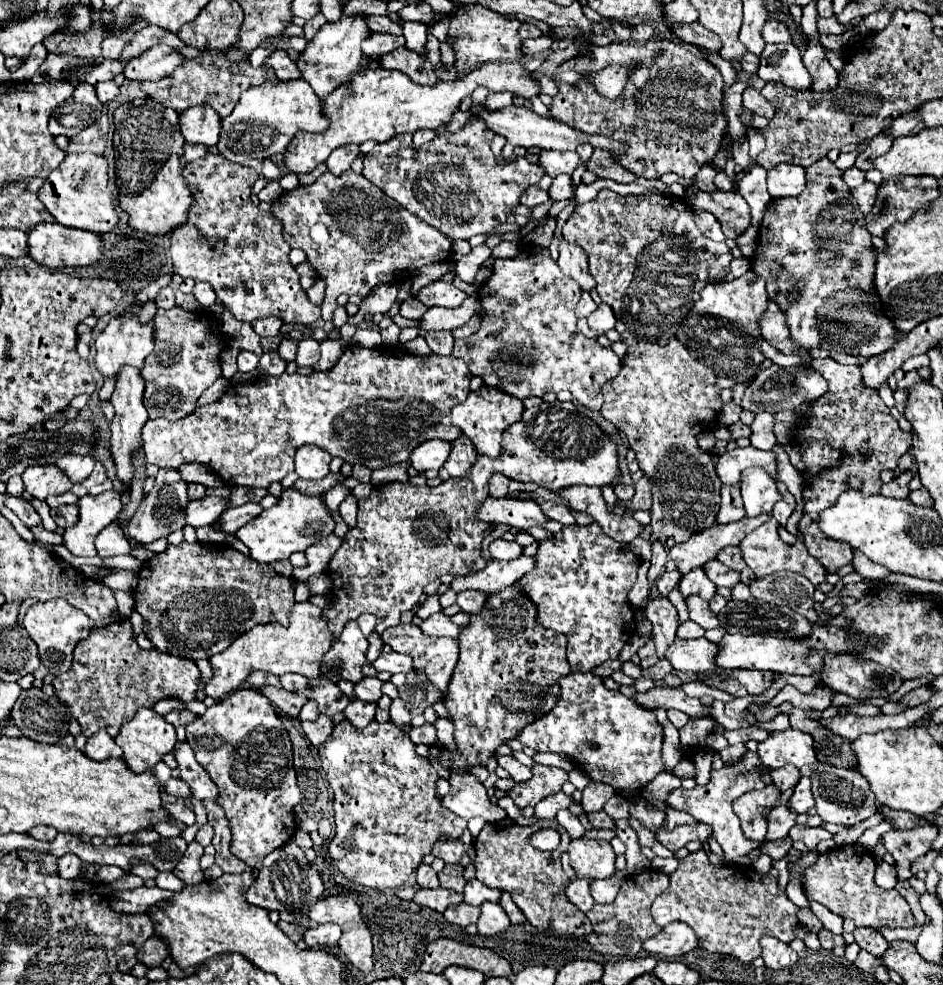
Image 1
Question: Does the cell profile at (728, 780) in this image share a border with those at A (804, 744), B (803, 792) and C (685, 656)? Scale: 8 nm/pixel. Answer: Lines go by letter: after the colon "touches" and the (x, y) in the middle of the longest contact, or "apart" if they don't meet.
A: touches (762, 762)
B: apart
C: apart

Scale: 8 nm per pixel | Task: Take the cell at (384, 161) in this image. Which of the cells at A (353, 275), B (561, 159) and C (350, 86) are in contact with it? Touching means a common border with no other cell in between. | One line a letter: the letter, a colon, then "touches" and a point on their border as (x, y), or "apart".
A: touches (406, 208)
B: touches (541, 168)
C: touches (394, 136)

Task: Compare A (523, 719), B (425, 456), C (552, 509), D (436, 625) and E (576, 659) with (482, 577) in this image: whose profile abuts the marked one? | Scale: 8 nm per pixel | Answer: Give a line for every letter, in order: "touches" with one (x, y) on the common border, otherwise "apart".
A: touches (501, 589)
B: apart
C: apart
D: apart
E: touches (527, 571)

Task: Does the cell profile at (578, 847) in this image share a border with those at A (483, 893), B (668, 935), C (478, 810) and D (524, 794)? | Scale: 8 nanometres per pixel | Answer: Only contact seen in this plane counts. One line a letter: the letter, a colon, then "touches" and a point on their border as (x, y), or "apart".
A: apart
B: apart
C: apart
D: apart

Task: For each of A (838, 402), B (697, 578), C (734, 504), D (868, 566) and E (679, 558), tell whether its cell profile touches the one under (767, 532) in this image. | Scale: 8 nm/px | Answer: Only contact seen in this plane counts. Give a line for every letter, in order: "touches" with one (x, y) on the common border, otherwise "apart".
A: touches (813, 555)
B: apart
C: apart
D: apart
E: touches (753, 530)

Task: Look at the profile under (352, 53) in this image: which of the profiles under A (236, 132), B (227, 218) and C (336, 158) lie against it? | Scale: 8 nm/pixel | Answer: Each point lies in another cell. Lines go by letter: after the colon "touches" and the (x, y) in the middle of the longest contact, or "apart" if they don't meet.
A: touches (312, 88)
B: apart
C: apart

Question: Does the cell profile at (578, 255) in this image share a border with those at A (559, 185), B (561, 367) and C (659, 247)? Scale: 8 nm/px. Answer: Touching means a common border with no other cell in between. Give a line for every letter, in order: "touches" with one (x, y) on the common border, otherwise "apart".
A: apart
B: touches (568, 276)
C: touches (586, 257)

